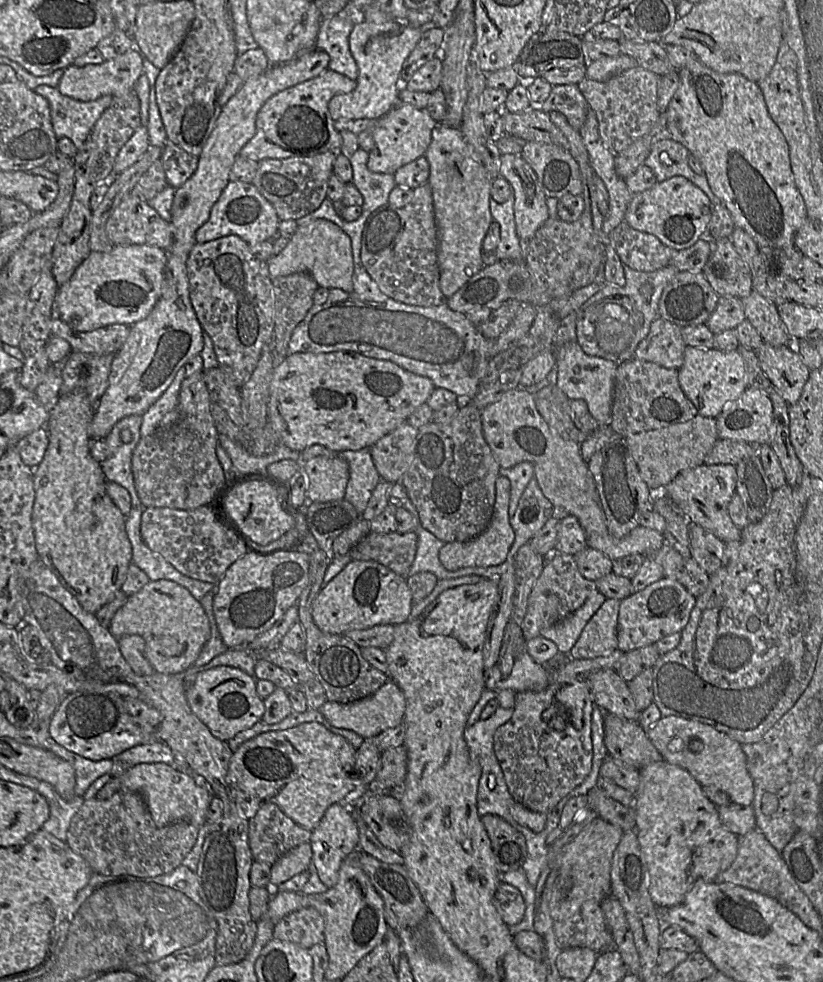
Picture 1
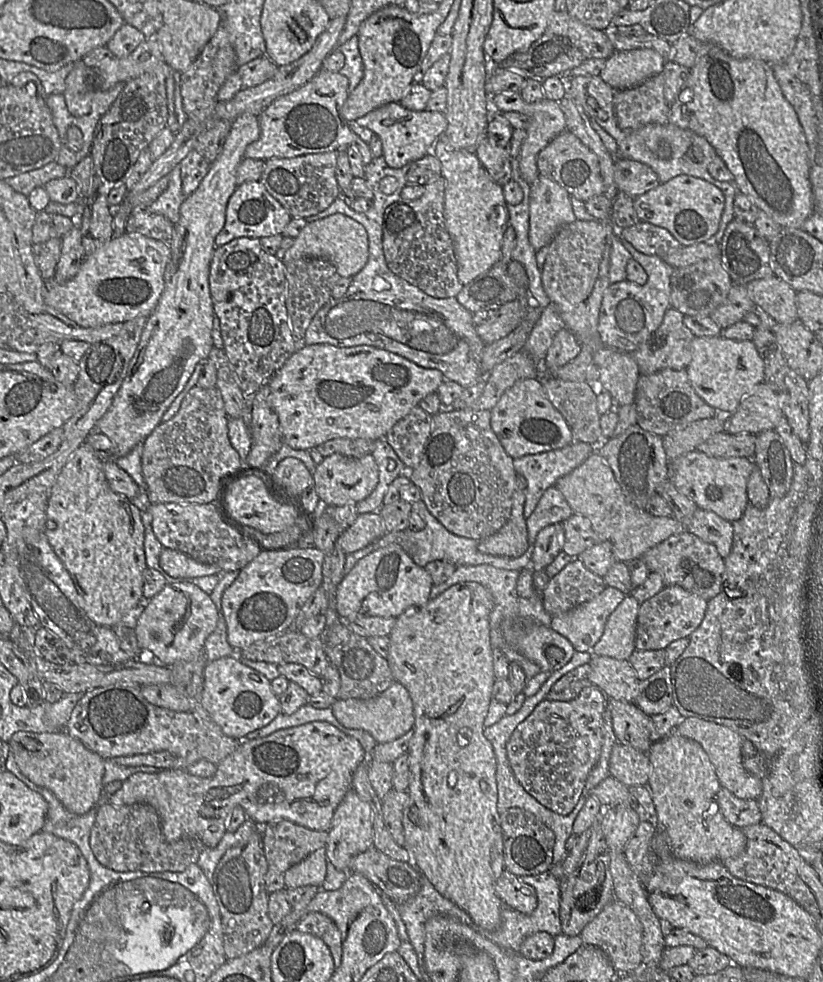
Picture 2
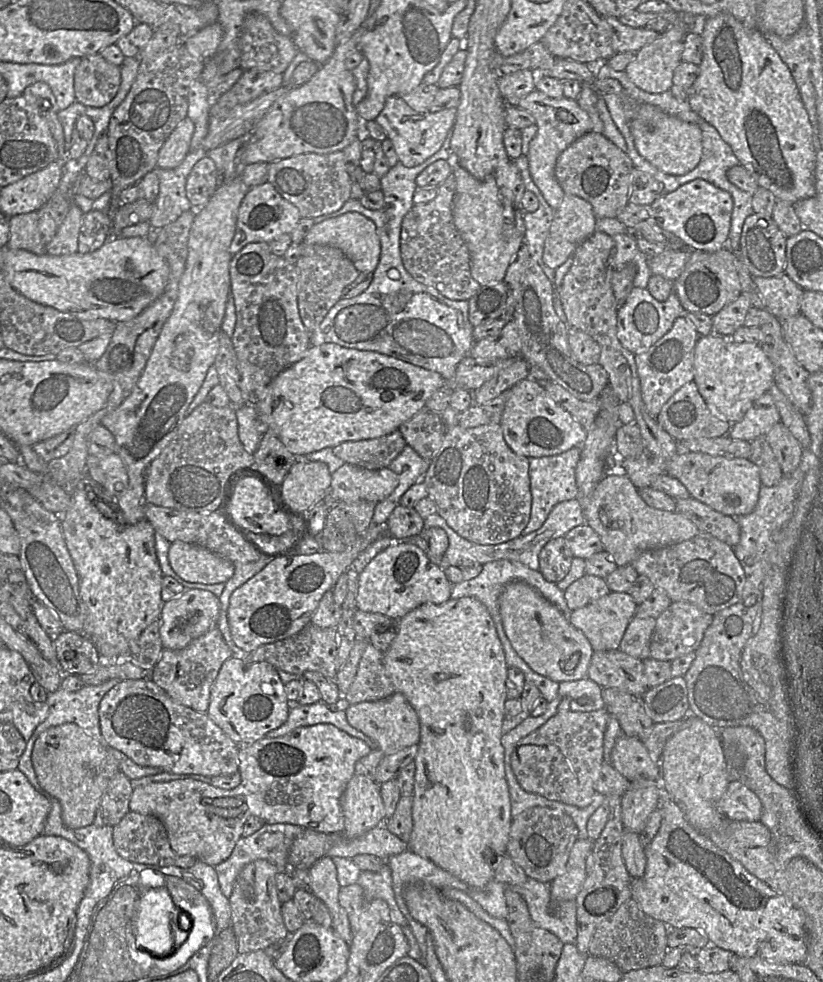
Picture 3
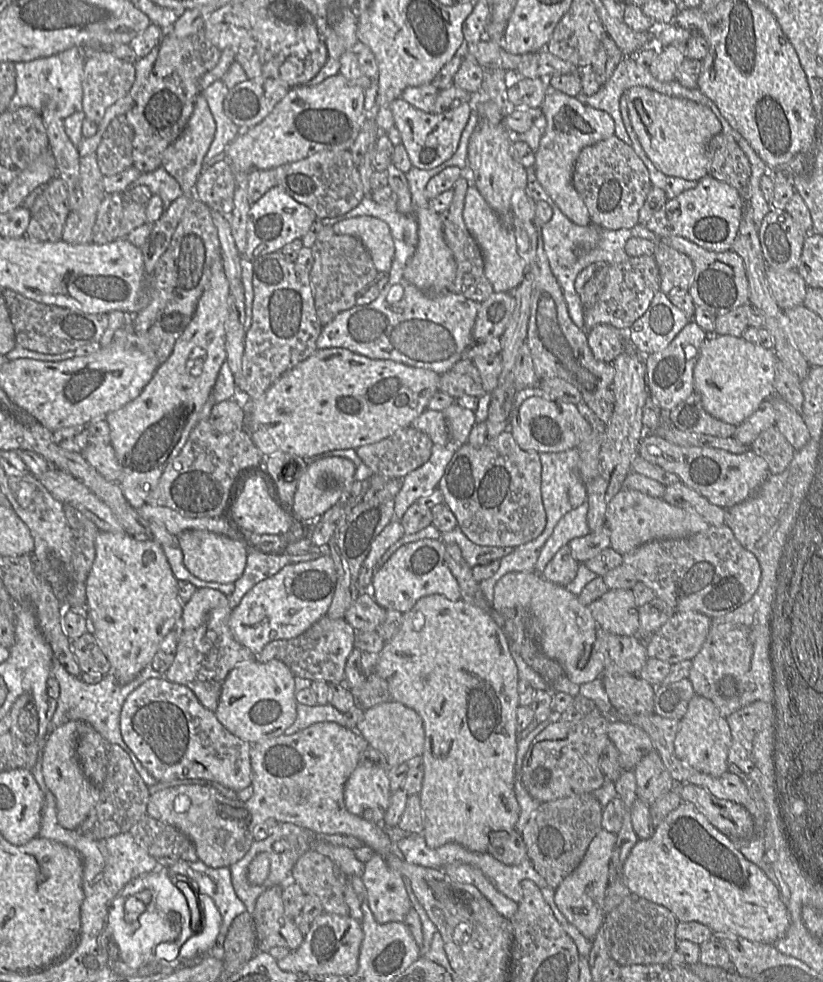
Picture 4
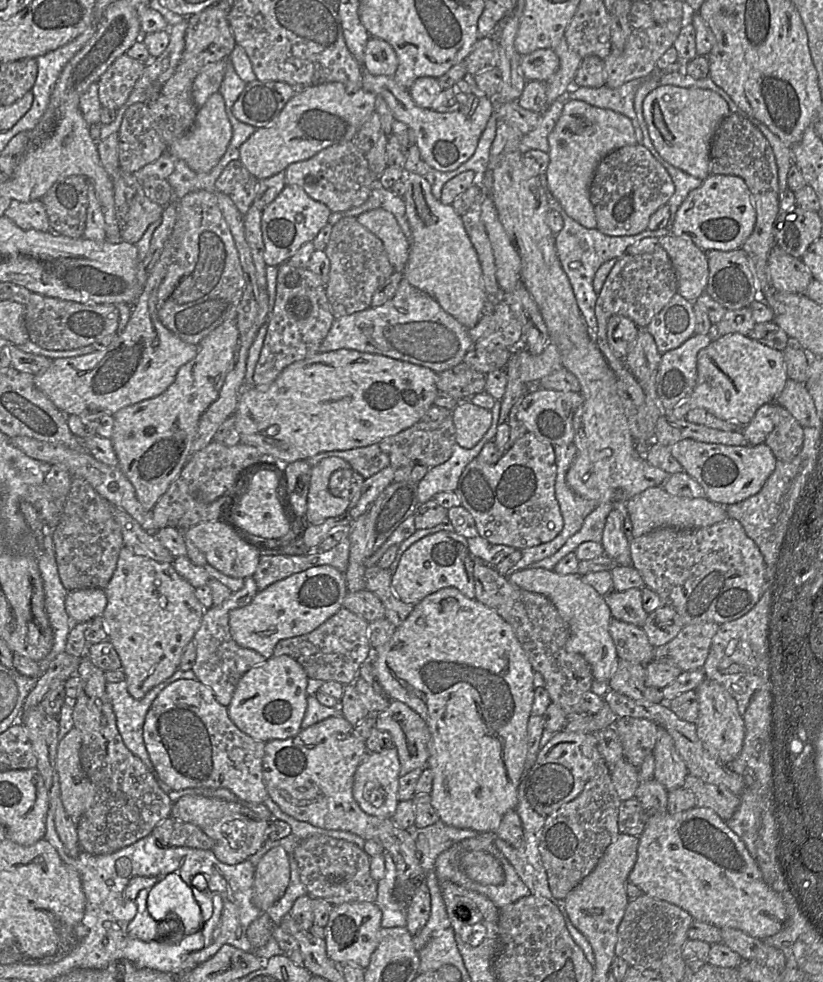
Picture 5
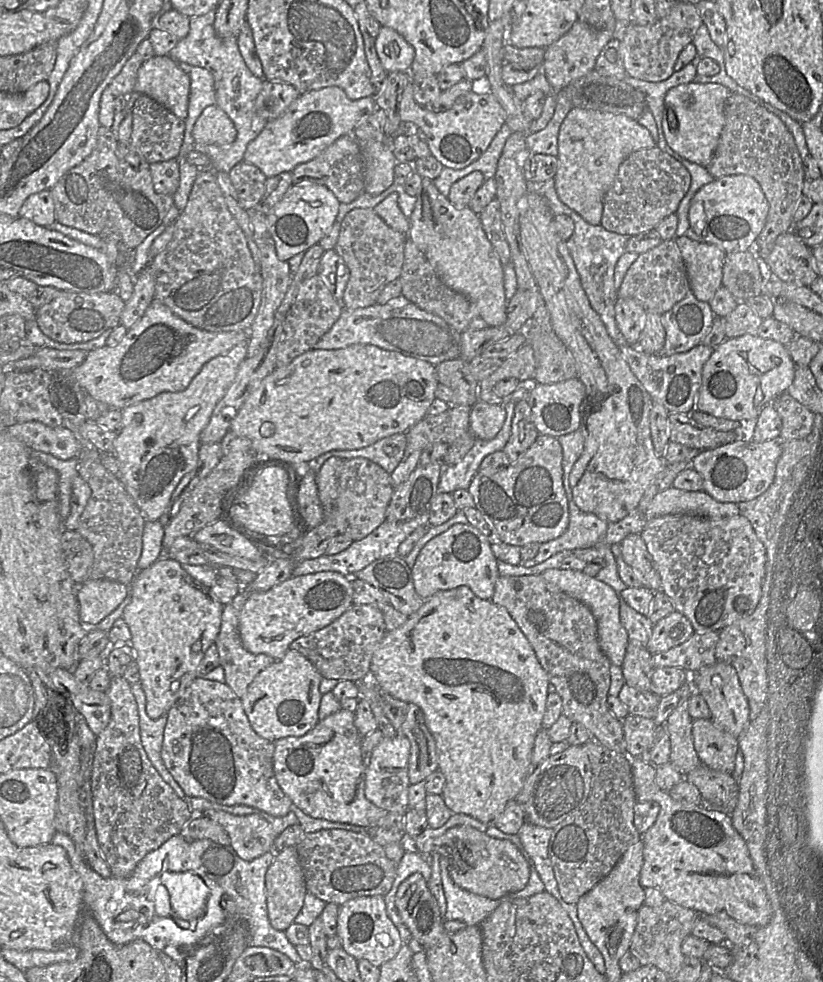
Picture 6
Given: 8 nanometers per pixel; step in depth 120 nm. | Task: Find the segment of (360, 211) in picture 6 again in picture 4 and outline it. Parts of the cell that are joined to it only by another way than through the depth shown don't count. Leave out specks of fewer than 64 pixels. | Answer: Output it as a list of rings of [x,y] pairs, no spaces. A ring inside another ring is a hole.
[[[332,225],[324,226],[310,248],[313,266],[309,271],[317,317],[324,326],[342,311],[357,305],[357,297],[379,274],[373,260],[356,237],[336,234]]]

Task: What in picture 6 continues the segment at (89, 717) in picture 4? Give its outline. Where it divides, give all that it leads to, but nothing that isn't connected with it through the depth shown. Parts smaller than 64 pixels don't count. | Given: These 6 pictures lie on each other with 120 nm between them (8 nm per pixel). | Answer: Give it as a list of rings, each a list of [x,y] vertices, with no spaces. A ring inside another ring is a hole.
[[[140,683],[131,684],[131,691],[135,697],[138,707],[141,743],[149,760],[163,780],[169,786],[171,786],[176,795],[181,799],[186,799],[187,797],[183,789],[167,770],[161,758],[161,748],[166,725],[166,716],[163,715],[158,719],[151,719],[147,715],[146,696]]]

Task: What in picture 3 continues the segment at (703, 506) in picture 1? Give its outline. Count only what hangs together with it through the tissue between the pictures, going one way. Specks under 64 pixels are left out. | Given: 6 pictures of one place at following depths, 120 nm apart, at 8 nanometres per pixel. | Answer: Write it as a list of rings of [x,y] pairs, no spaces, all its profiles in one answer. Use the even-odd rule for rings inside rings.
[[[681,449],[668,463],[667,473],[677,478],[690,496],[712,509],[732,517],[751,513],[758,502],[762,487],[760,471],[748,458],[727,458]]]

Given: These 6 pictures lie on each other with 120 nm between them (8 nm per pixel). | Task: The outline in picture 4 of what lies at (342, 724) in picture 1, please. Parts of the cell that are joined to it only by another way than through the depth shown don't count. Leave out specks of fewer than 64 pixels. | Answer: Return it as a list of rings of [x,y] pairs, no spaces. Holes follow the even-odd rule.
[[[390,700],[365,710],[356,730],[370,746],[384,755],[387,767],[396,767],[422,755],[425,740],[423,721],[413,709],[400,702]]]

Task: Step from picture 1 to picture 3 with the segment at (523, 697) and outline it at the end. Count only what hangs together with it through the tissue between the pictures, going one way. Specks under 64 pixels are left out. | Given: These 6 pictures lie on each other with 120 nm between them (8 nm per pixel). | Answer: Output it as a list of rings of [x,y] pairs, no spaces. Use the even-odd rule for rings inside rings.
[[[606,708],[596,711],[557,712],[545,724],[522,738],[511,755],[512,770],[522,788],[548,800],[584,808],[595,794],[595,782],[599,778],[604,763],[604,734],[610,714]]]

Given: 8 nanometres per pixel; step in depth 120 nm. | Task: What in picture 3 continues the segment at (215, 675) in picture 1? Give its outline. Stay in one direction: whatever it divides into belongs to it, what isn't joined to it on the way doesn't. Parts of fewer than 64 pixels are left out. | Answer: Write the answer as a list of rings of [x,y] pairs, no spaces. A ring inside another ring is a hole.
[[[230,657],[221,666],[217,678],[212,685],[208,716],[234,742],[247,745],[265,737],[265,735],[281,726],[288,718],[290,707],[277,669],[268,662],[251,662],[241,658]]]

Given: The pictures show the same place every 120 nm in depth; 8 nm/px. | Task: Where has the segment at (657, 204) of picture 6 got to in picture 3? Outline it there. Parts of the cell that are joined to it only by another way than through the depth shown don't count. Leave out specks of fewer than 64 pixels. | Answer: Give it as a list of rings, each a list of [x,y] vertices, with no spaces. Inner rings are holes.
[[[588,132],[574,141],[558,157],[555,176],[566,194],[588,202],[597,218],[616,218],[629,203],[632,171],[635,168],[628,154],[602,133]]]

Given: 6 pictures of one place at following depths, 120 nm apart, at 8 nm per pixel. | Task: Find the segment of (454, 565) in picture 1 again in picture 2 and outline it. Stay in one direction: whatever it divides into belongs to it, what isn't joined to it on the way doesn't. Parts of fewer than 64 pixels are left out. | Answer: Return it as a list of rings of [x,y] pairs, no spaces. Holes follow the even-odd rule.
[[[517,476],[509,519],[495,534],[481,540],[478,549],[484,554],[516,558],[528,548],[526,518],[523,516],[526,480]]]

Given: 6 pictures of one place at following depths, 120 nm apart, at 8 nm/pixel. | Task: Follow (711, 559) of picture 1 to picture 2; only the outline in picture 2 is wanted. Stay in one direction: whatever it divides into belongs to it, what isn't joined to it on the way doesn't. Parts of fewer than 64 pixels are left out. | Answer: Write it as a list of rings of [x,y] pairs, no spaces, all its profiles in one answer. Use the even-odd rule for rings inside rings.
[[[697,508],[685,526],[687,531],[701,540],[713,544],[722,558],[725,559],[730,554],[733,522],[721,518],[712,511]]]

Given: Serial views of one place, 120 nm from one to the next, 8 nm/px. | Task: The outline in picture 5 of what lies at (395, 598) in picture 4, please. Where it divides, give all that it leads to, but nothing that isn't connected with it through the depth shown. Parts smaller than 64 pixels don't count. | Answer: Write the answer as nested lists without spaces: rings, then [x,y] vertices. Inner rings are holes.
[[[439,531],[421,538],[404,551],[392,572],[391,586],[402,602],[413,606],[429,594],[448,587],[475,599],[473,570],[474,558],[469,552],[467,538],[454,531]]]

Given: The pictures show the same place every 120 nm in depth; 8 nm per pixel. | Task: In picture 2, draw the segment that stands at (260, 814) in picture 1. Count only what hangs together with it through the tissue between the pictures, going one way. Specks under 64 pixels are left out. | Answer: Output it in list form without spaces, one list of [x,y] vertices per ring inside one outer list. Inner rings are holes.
[[[289,820],[267,823],[260,834],[269,868],[284,873],[317,849],[325,848],[328,833],[297,825]]]

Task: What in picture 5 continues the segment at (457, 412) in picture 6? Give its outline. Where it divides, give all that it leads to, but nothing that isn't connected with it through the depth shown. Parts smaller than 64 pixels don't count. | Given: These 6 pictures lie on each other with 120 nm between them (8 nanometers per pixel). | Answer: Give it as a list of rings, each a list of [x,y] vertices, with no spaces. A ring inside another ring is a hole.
[[[451,414],[440,421],[419,421],[396,435],[386,437],[378,445],[389,456],[391,467],[398,469],[407,465],[424,465],[429,468],[446,462],[456,445],[455,427]]]

